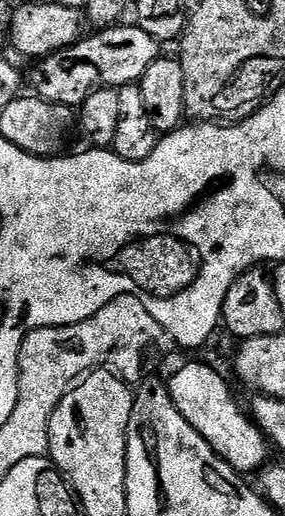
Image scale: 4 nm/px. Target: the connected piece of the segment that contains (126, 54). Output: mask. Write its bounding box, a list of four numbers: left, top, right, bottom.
[32,24,160,108]

